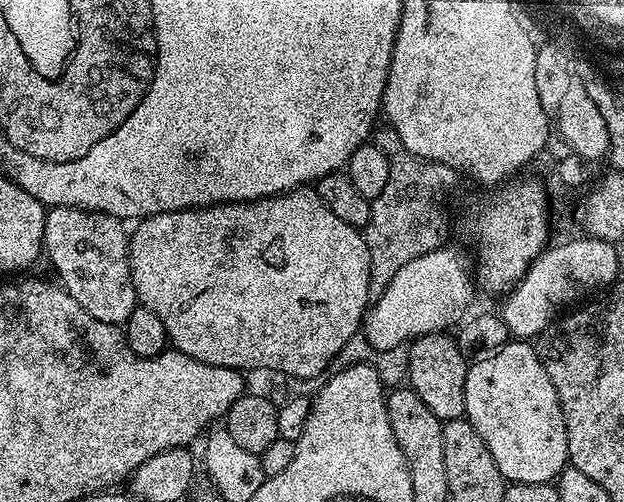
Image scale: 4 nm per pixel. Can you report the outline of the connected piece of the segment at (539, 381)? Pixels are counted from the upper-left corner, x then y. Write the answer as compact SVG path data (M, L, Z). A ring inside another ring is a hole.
M512 342L501 350L497 350L497 354L493 354L493 358L485 358L468 367L465 378L465 419L473 426L473 430L477 430L477 434L481 434L481 442L485 442L485 446L489 446L489 454L493 454L493 462L497 462L497 470L501 470L504 481L512 484L550 484L564 468L568 467L567 431L565 430L563 411L557 398L557 390L553 386L553 382L549 382L549 374L545 374L545 366L541 362L539 353L530 343Z

